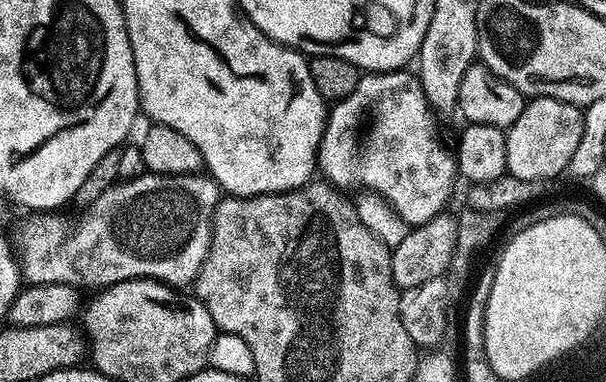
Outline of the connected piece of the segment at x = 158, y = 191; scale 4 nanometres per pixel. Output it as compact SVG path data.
M143 173L137 178L118 181L113 186L107 188L105 192L84 211L81 223L70 232L65 238L65 226L57 219L57 216L37 216L33 223L25 230L25 243L19 246L19 256L23 261L24 269L27 271L28 281L32 284L67 284L78 288L85 286L97 286L93 288L104 288L113 286L116 282L126 282L132 278L152 278L159 282L164 282L167 286L174 288L185 288L185 286L194 281L197 273L201 271L201 265L205 263L205 258L209 254L209 245L213 239L213 213L217 210L217 204L223 197L223 191L218 186L216 180L206 176L204 173L196 174L151 174Z

